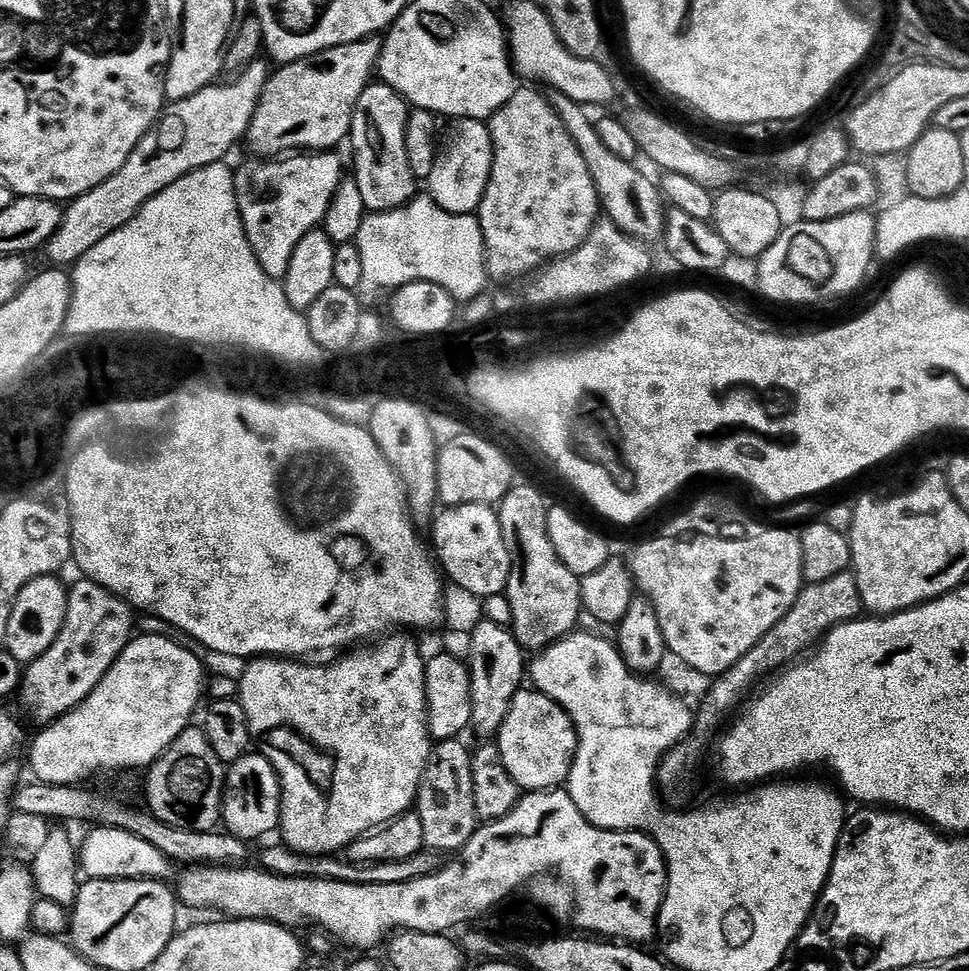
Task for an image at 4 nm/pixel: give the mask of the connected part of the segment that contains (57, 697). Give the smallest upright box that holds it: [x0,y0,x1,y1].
[24,578,134,718]

